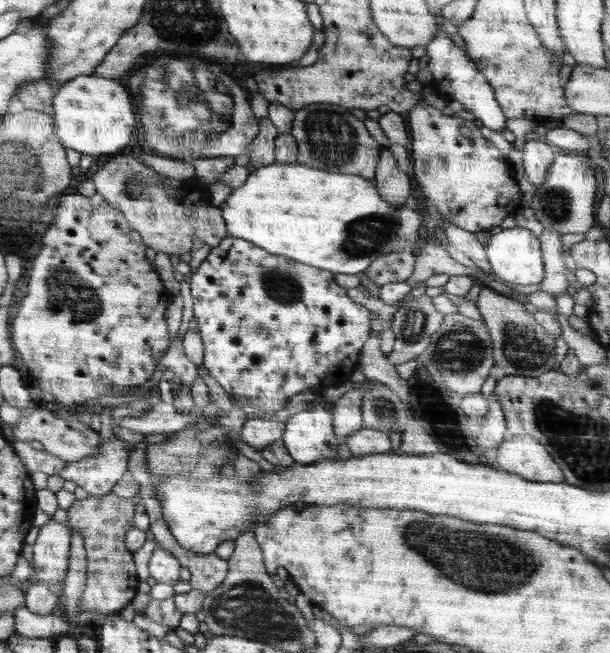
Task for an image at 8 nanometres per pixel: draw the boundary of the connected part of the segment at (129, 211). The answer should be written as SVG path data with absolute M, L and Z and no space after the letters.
M120 156L106 162L92 180L96 192L102 194L108 204L118 207L130 226L142 237L144 244L156 252L180 256L191 251L194 236L204 240L211 248L227 237L219 207L210 203L210 192L201 190L203 186L196 176L183 181L178 188L168 187L163 184L168 179L152 167L140 163L134 156Z

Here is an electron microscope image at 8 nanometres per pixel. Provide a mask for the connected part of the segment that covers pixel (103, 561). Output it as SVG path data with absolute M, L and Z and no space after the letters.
M112 492L106 496L76 499L67 510L65 522L69 531L80 531L84 539L87 571L85 589L79 602L81 612L117 613L132 603L138 588L133 554L126 549L126 533L134 528L133 516L137 505L131 498L124 498Z

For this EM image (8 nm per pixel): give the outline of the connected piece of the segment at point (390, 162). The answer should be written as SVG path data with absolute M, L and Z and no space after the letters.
M388 147L381 149L375 170L375 182L381 199L390 204L405 204L411 198L410 177L396 167L396 160Z

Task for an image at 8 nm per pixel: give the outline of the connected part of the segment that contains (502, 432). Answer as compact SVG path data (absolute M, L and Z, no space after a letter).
M496 395L488 398L488 412L486 412L486 426L482 428L482 434L478 435L477 443L483 448L497 448L508 436L504 412L500 408L500 402Z

